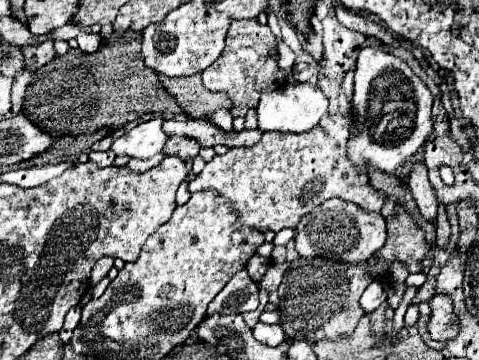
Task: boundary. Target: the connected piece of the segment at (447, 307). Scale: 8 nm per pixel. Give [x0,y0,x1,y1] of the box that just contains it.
[428,294,460,342]

